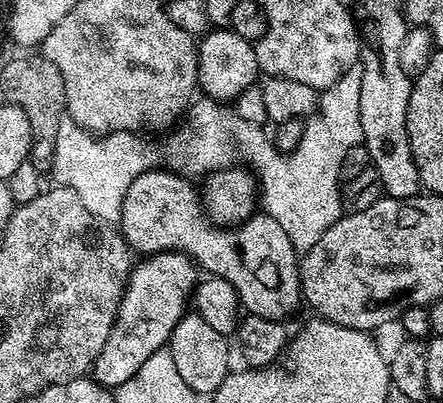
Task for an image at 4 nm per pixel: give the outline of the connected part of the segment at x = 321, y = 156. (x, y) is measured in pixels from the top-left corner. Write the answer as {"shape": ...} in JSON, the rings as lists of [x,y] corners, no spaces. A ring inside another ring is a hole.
{"shape":[[[358,65],[343,73],[335,85],[320,92],[319,106],[306,122],[302,140],[293,151],[287,152],[277,148],[272,138],[261,132],[258,124],[243,121],[236,110],[229,108],[228,111],[225,108],[228,106],[208,97],[198,98],[188,108],[180,124],[181,132],[174,143],[169,139],[162,143],[148,143],[141,139],[145,137],[131,131],[110,131],[98,137],[84,131],[73,119],[62,117],[59,133],[55,137],[51,172],[60,186],[75,189],[75,193],[79,193],[79,201],[83,201],[83,205],[87,205],[87,209],[91,209],[91,213],[99,217],[102,223],[117,225],[121,221],[123,197],[127,197],[127,189],[131,189],[135,177],[166,165],[173,169],[186,167],[181,168],[186,172],[208,172],[210,169],[228,167],[234,162],[236,148],[241,154],[240,162],[251,168],[259,184],[259,203],[264,214],[275,217],[275,221],[279,221],[280,227],[287,232],[287,237],[291,237],[294,249],[304,253],[343,214],[343,157],[347,149],[362,146],[363,143],[359,121],[359,93],[362,86],[363,69]]]}

